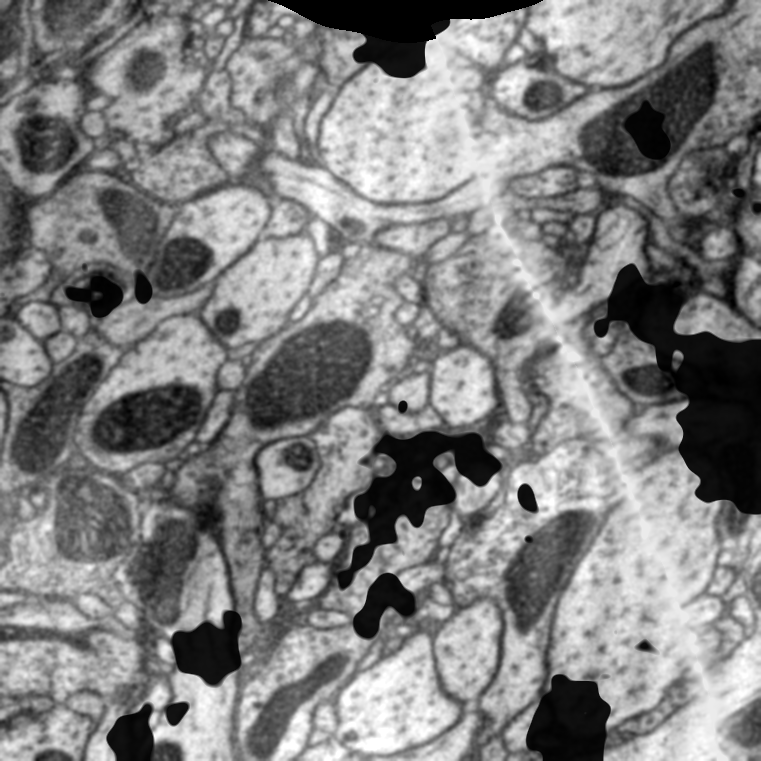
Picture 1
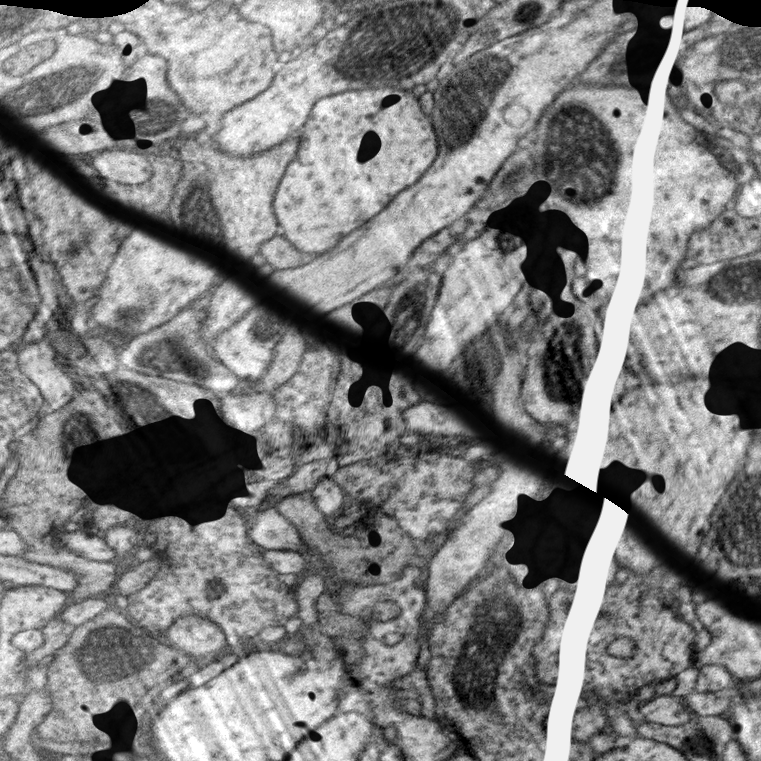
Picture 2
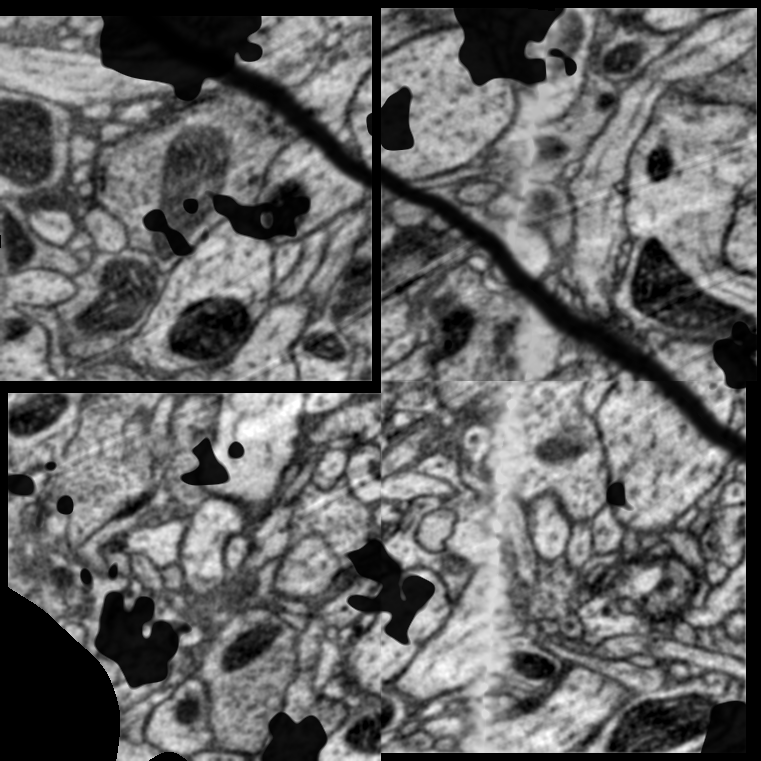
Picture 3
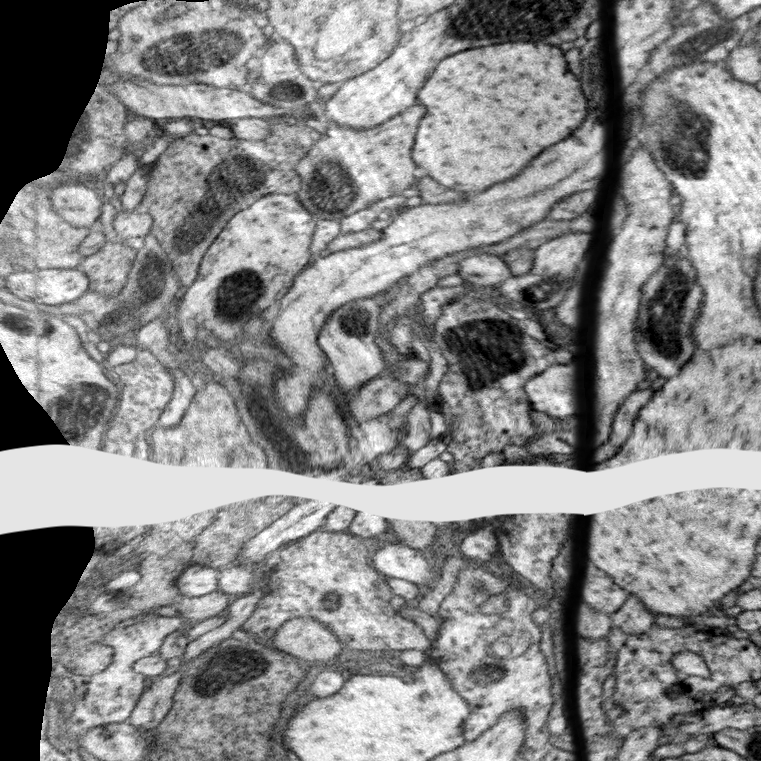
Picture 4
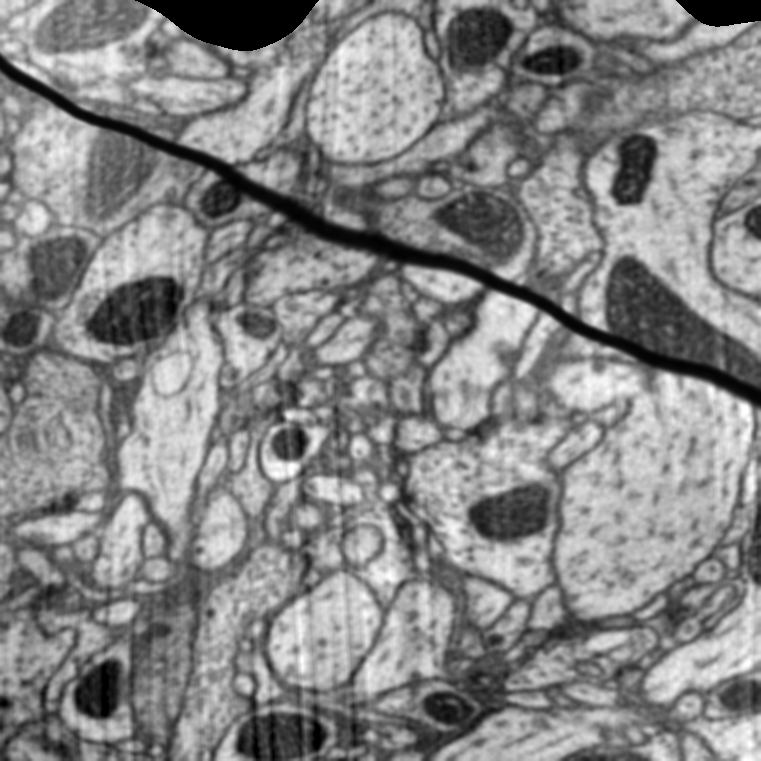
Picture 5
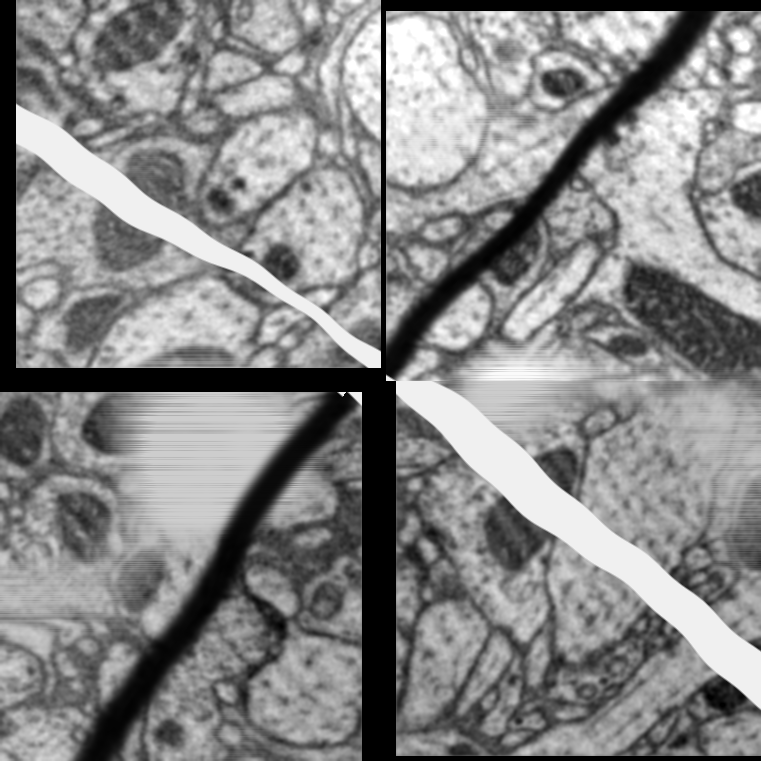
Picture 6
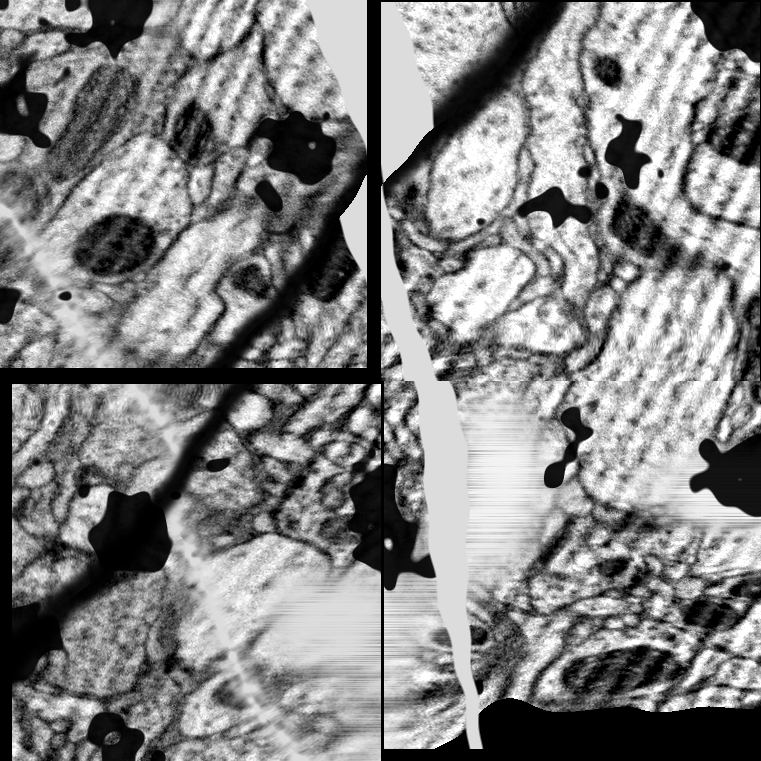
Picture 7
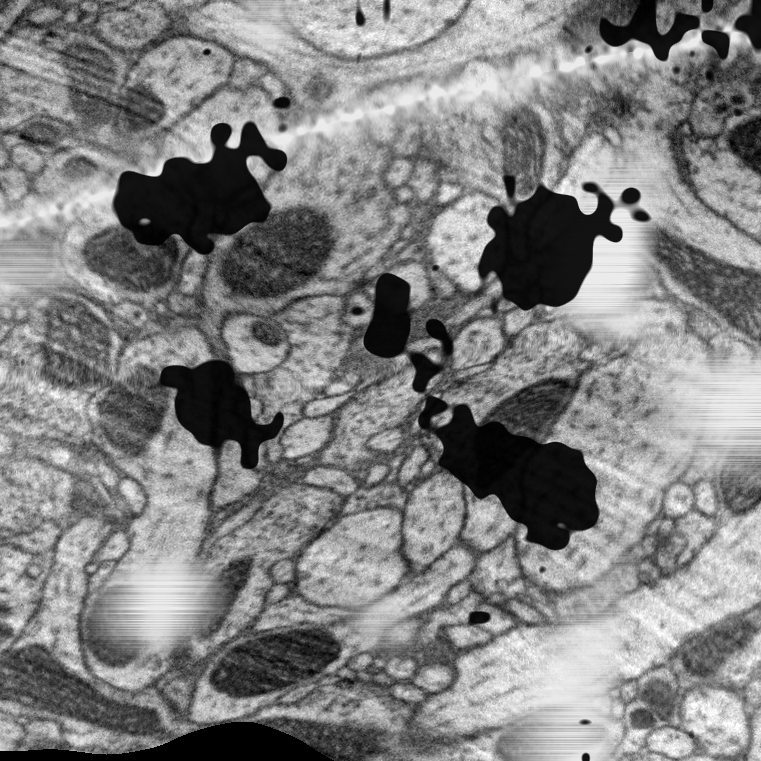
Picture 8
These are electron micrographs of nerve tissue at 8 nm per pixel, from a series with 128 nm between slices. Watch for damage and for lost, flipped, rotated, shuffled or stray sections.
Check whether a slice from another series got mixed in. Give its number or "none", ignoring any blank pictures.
none

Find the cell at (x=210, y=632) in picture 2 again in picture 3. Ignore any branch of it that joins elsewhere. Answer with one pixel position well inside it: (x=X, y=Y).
(x=310, y=568)

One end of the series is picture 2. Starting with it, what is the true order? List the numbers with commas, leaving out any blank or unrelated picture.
2, 4, 7, 3, 5, 6, 8, 1

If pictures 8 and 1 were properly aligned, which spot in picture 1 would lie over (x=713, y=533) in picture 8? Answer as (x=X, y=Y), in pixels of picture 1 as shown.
(x=747, y=630)

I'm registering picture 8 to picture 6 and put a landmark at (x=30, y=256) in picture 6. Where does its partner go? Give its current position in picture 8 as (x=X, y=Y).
(x=12, y=120)

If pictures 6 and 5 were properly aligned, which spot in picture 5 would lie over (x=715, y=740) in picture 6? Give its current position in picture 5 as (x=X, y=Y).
(x=731, y=743)

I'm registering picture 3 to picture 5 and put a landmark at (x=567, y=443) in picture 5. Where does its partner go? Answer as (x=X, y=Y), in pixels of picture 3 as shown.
(x=618, y=380)

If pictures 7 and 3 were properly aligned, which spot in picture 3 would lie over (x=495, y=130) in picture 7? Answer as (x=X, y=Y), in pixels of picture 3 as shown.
(x=544, y=214)

